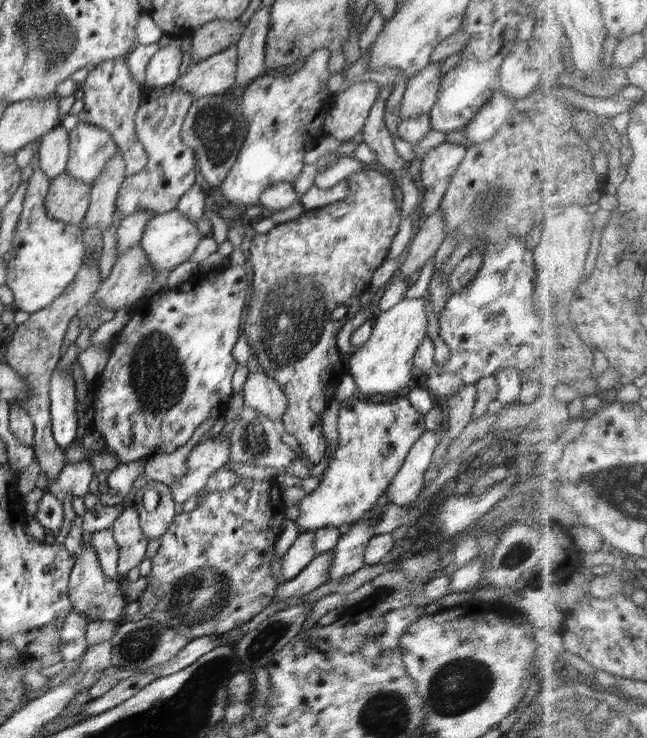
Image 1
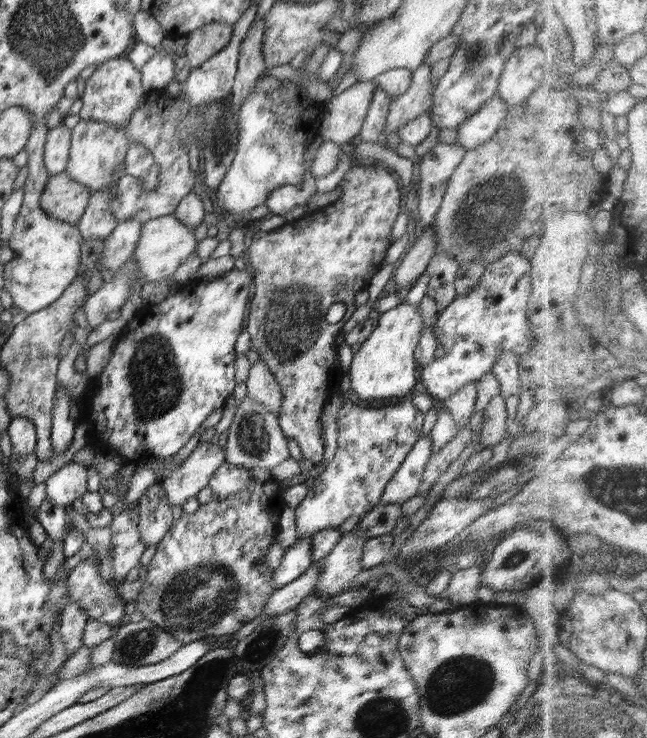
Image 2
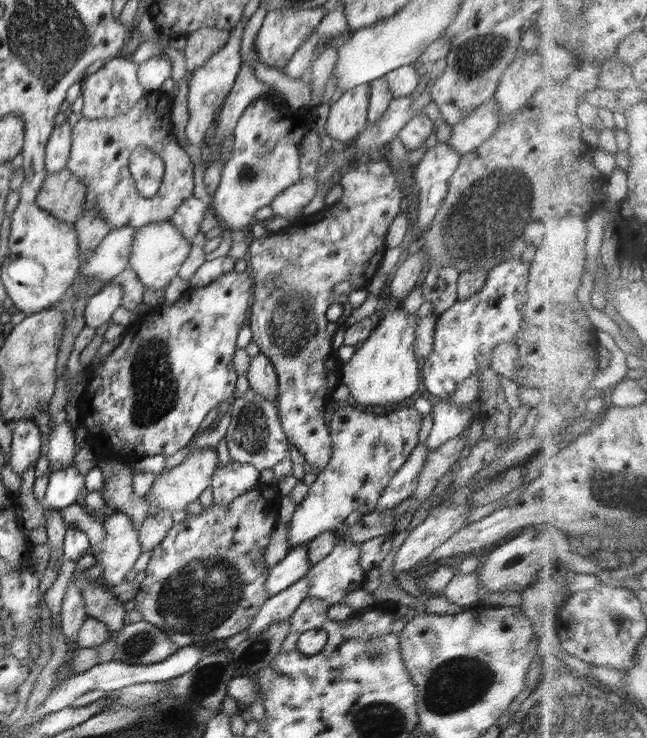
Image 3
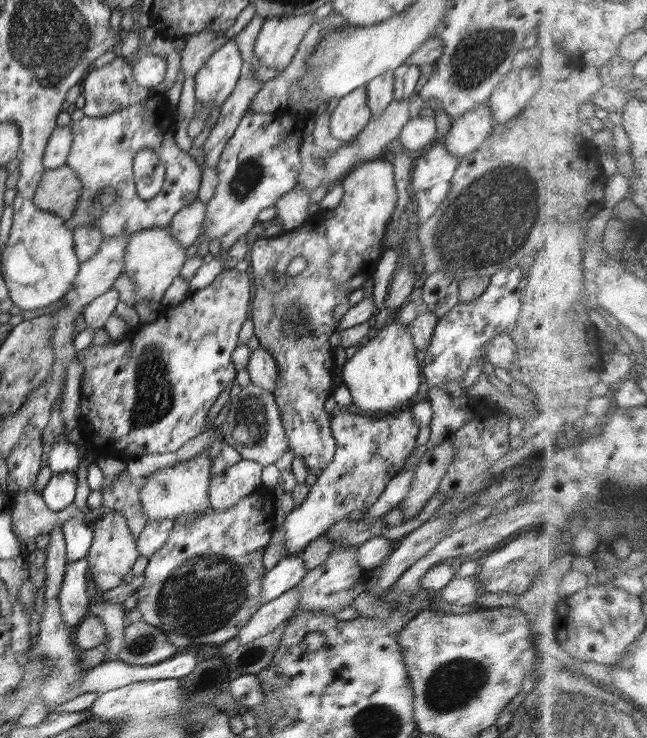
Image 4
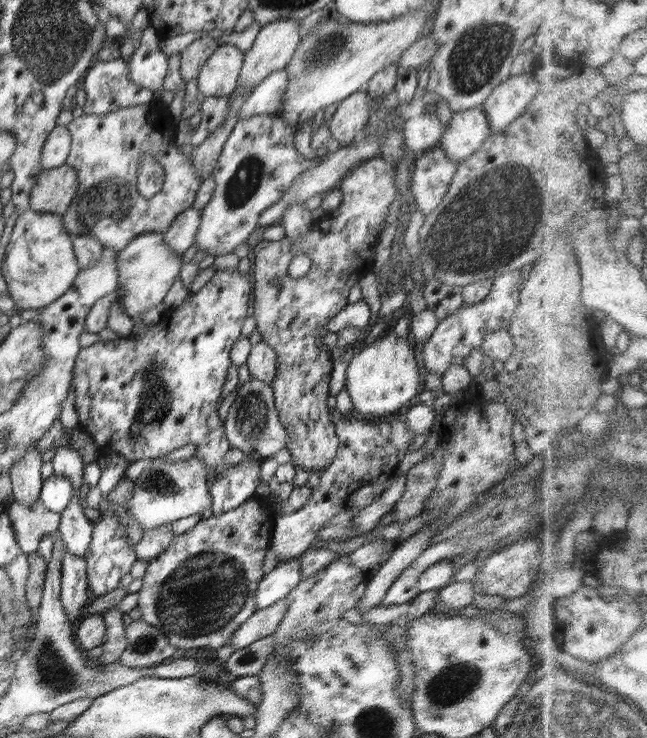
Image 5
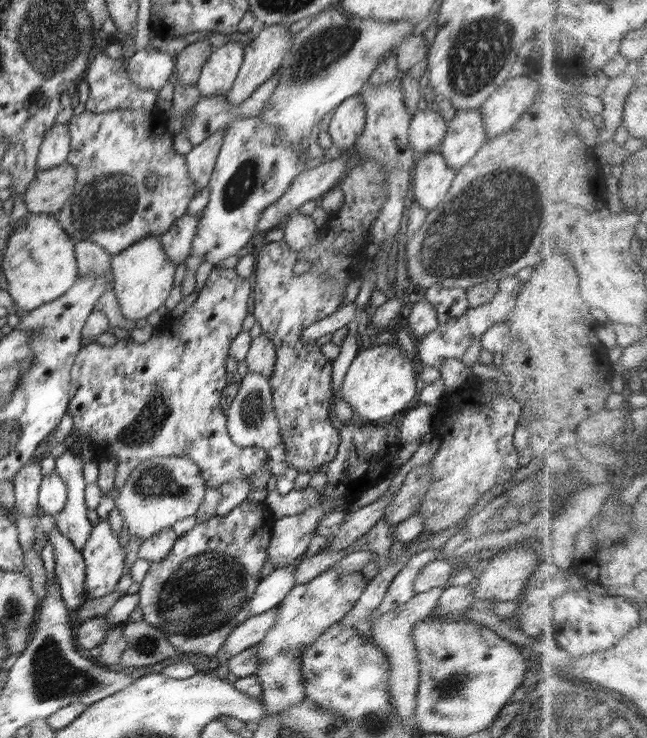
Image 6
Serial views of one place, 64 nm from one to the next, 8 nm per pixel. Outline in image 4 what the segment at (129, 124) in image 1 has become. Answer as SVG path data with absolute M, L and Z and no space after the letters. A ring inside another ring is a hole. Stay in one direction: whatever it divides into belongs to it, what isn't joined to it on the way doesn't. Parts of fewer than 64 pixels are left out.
M120 54L98 69L92 67L80 82L80 86L81 94L85 98L82 109L86 116L92 118L108 116L120 109L128 108L148 98L150 92L150 89L144 88L136 82L131 63ZM138 152L133 158L133 182L140 198L150 200L163 187L165 181L165 162L156 154Z

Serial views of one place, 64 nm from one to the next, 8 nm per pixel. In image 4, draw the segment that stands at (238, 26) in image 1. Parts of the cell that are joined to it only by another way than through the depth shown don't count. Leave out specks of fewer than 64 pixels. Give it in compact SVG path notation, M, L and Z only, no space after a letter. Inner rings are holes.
M203 30L193 34L179 52L181 69L185 74L195 75L208 58L228 42L224 32Z

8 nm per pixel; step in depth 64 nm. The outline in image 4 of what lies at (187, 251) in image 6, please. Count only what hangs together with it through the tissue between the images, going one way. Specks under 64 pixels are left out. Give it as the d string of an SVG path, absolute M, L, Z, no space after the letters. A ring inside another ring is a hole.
M196 199L172 217L168 228L172 238L182 243L184 248L192 246L203 232L206 207L206 202Z

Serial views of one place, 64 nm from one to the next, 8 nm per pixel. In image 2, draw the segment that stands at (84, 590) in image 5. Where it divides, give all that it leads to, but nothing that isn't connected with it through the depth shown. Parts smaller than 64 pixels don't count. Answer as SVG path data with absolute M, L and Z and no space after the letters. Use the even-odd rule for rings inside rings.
M71 600L63 608L60 616L60 632L61 639L64 642L65 655L69 659L76 650L80 650L83 645L82 635L84 627L88 622L89 616L80 608L80 605Z

